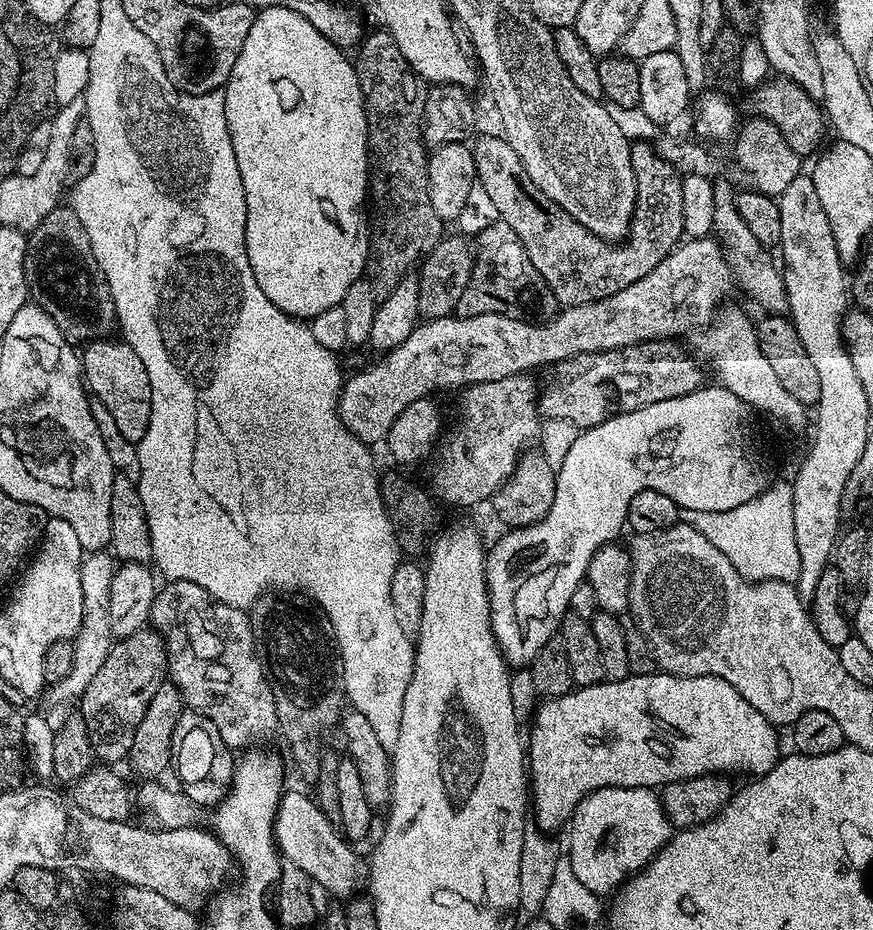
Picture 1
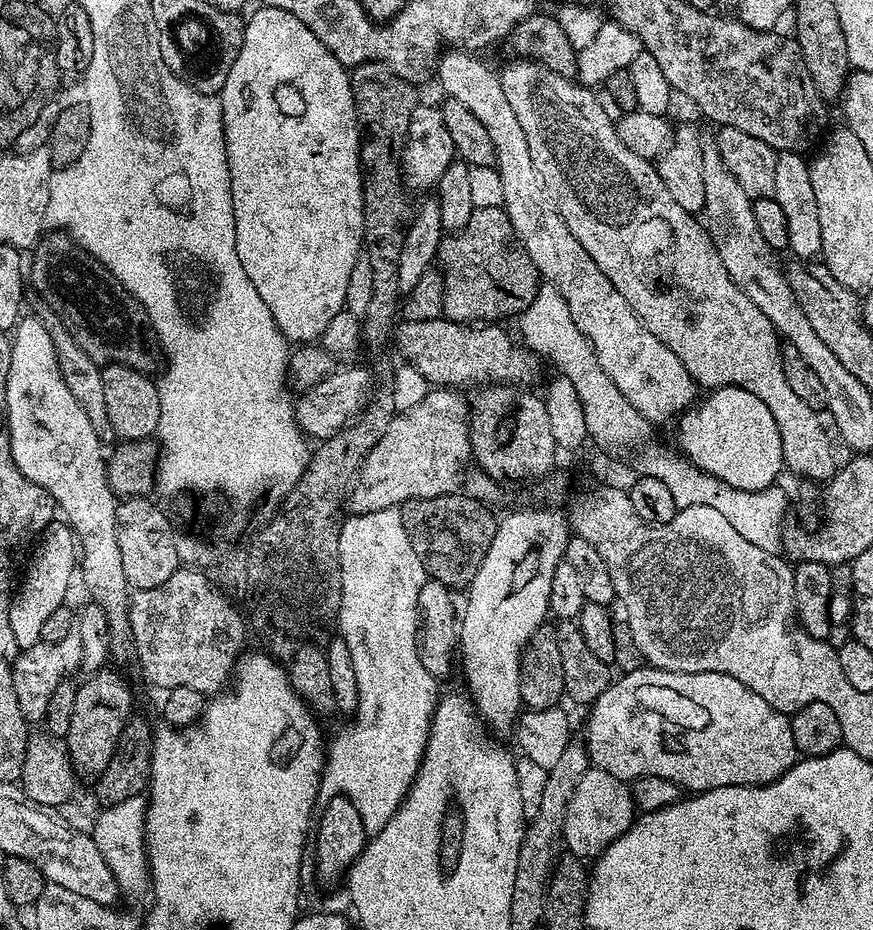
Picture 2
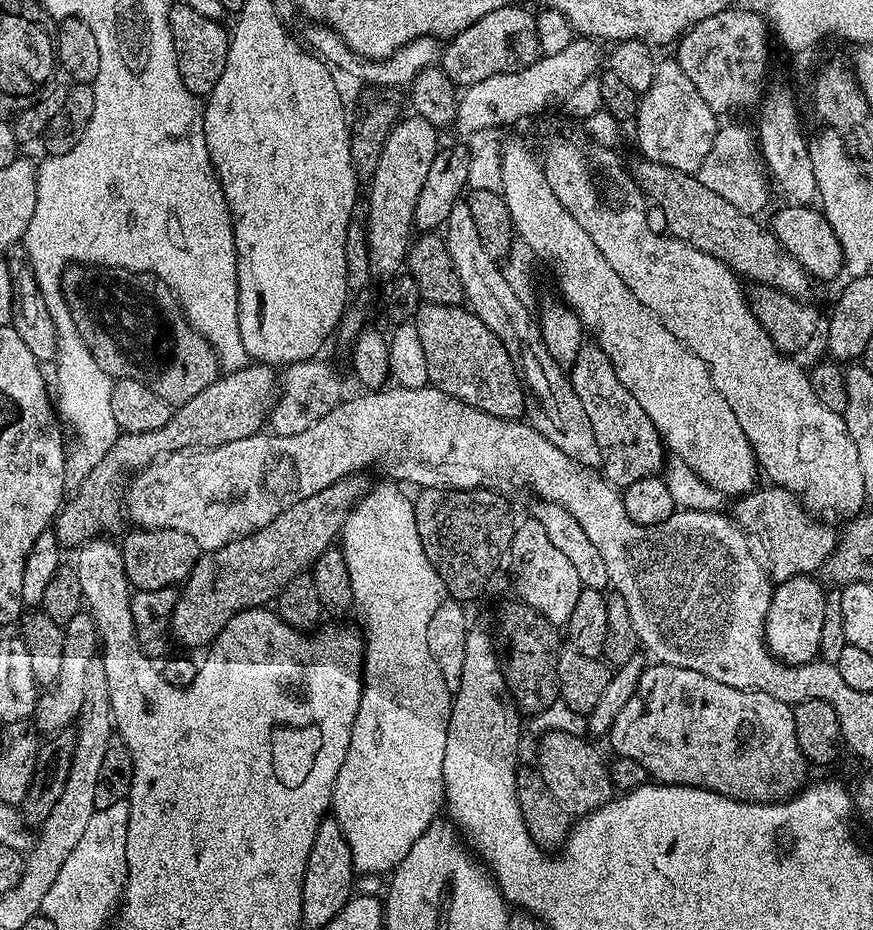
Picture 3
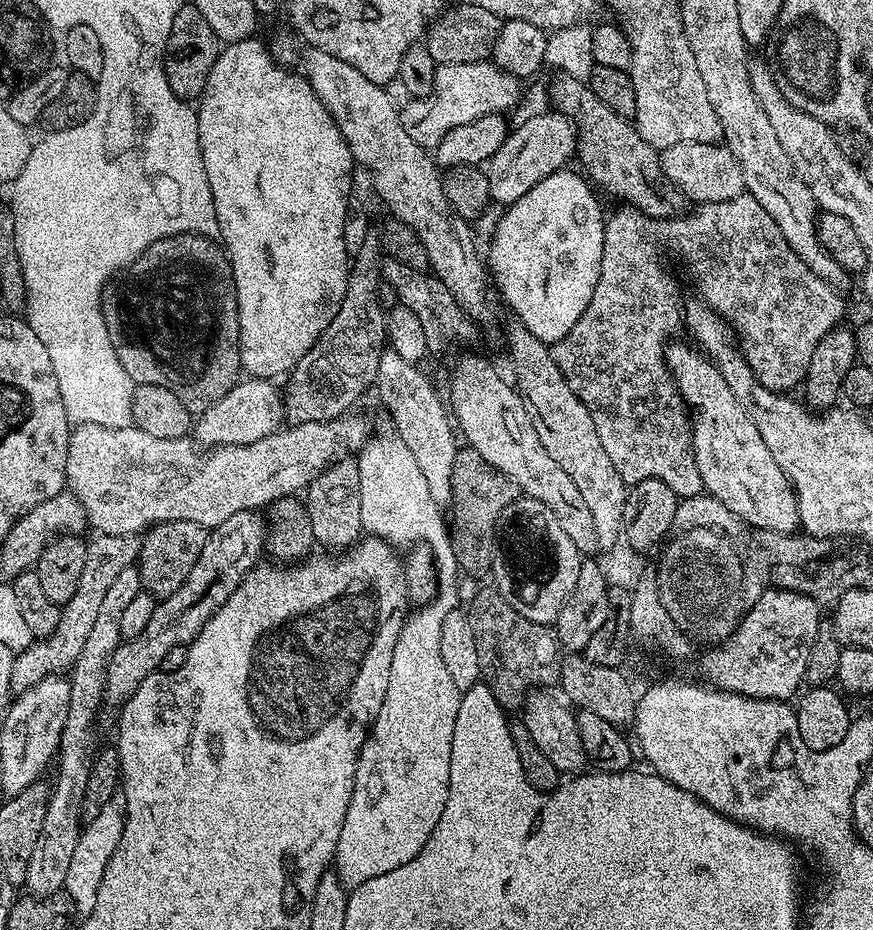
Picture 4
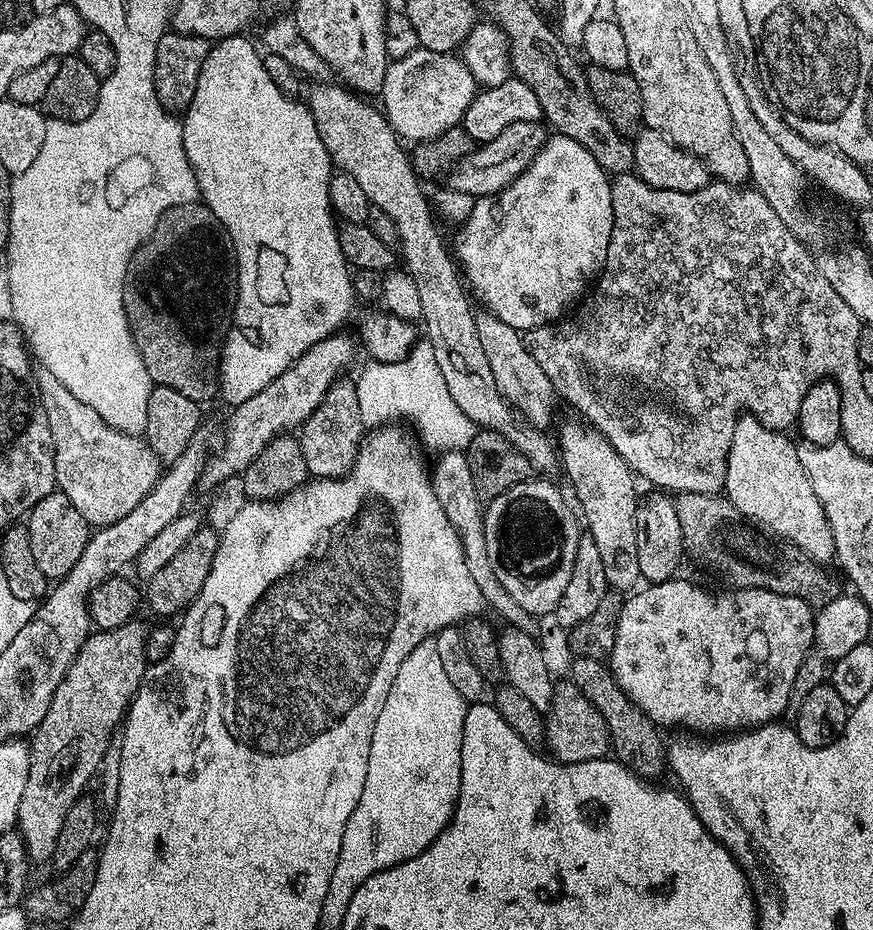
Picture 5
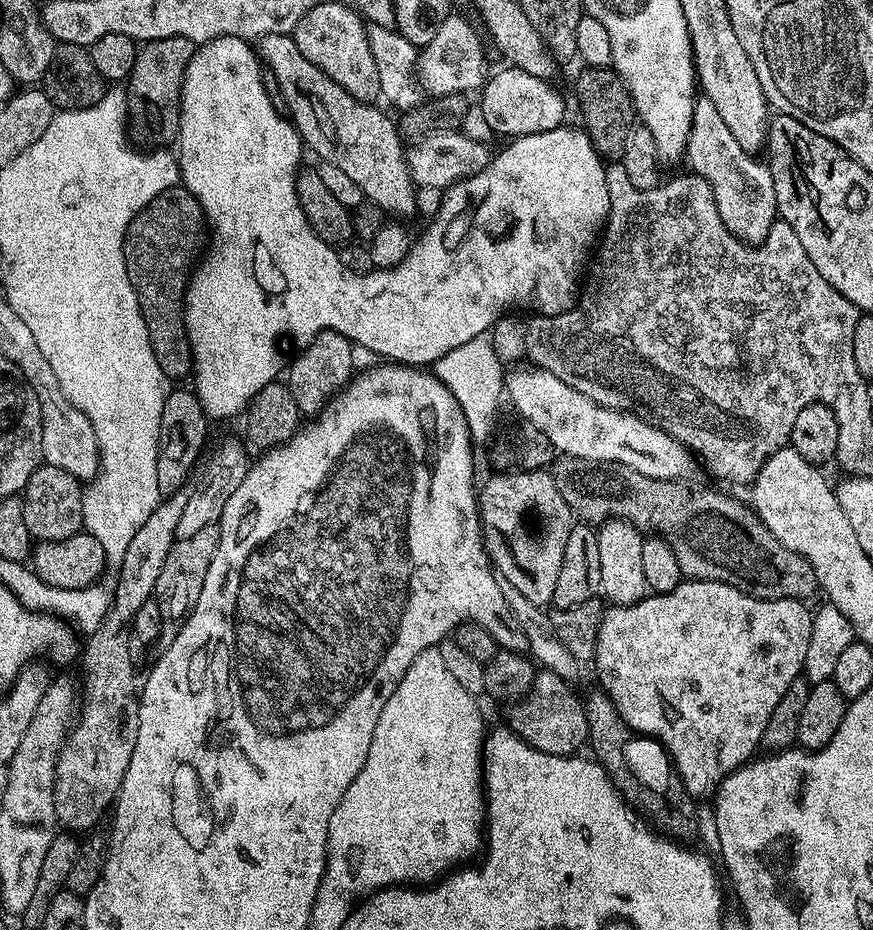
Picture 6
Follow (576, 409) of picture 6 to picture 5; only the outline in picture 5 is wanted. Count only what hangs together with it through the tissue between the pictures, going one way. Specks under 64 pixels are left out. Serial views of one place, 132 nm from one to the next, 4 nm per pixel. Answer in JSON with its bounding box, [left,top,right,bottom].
[476,310,558,429]

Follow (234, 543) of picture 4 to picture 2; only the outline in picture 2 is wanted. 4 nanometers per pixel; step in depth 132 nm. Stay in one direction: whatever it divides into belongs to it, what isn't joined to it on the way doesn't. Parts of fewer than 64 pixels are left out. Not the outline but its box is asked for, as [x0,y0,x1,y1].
[346,386,473,516]

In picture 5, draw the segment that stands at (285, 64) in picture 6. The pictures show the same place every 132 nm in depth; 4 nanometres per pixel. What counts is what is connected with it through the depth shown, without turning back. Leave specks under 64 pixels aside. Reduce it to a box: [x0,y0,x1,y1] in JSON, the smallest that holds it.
[306,82,557,474]

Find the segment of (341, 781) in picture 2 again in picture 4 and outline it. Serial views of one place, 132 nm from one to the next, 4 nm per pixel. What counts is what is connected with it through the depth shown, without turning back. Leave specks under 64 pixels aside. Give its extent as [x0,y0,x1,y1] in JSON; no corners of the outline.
[334,438,461,890]

